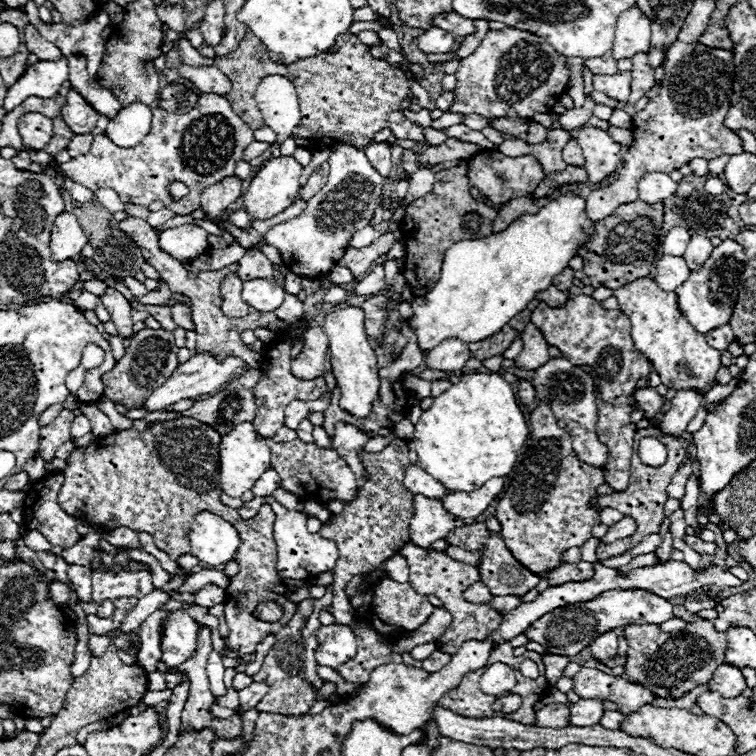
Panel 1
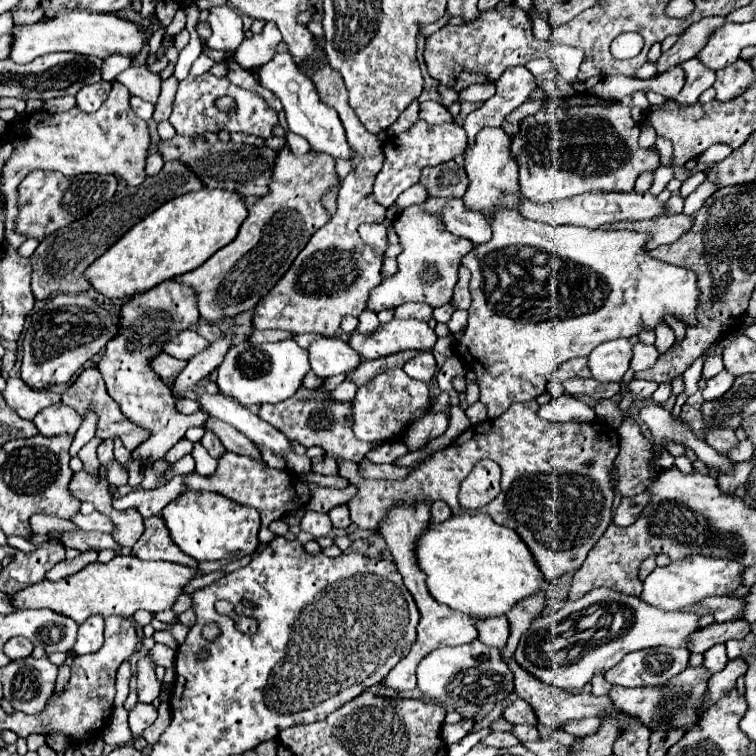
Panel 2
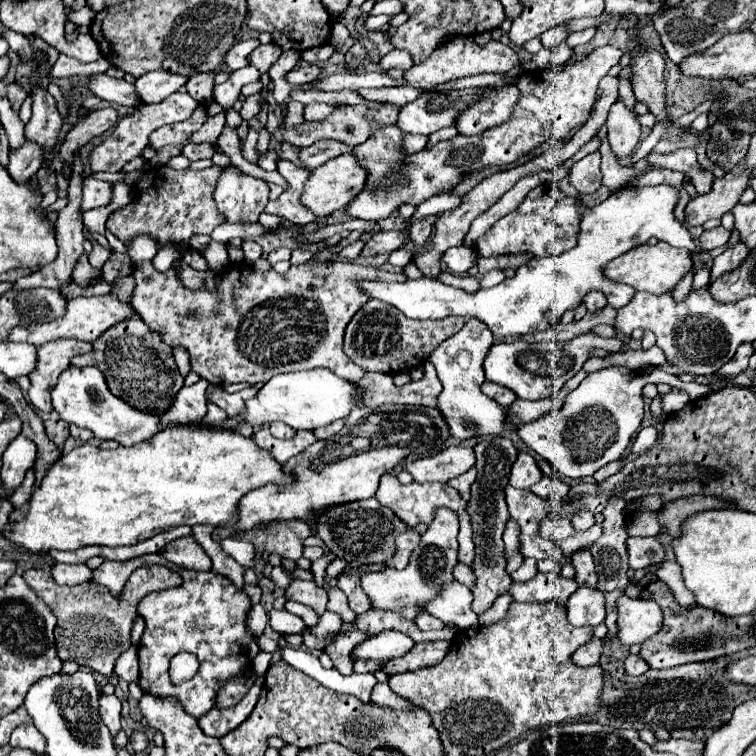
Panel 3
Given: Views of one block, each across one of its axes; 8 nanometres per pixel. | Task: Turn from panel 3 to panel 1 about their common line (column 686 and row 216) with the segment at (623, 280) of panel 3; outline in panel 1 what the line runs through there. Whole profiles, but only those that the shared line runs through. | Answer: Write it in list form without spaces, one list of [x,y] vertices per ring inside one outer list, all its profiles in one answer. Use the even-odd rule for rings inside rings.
[[[272,158],[268,160],[260,170],[258,174],[250,180],[248,188],[246,188],[246,196],[244,196],[244,208],[248,212],[248,216],[252,220],[266,220],[266,218],[272,218],[276,216],[278,212],[282,212],[284,208],[288,208],[298,196],[300,192],[300,184],[298,184],[298,178],[302,174],[302,166],[294,160],[294,158]]]

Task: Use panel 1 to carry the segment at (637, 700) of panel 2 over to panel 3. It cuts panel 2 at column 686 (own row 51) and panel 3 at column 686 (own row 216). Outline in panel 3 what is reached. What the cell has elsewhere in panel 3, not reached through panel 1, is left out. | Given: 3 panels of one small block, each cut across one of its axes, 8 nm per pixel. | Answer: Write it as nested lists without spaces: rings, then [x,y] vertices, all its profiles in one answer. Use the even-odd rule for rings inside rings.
[[[662,560],[658,570],[656,570],[656,576],[658,576],[658,580],[662,580],[662,582],[666,582],[670,586],[670,590],[672,590],[674,598],[678,600],[678,604],[694,608],[696,600],[694,600],[692,592],[688,592],[688,588],[684,586],[680,566],[678,566],[676,560]]]

